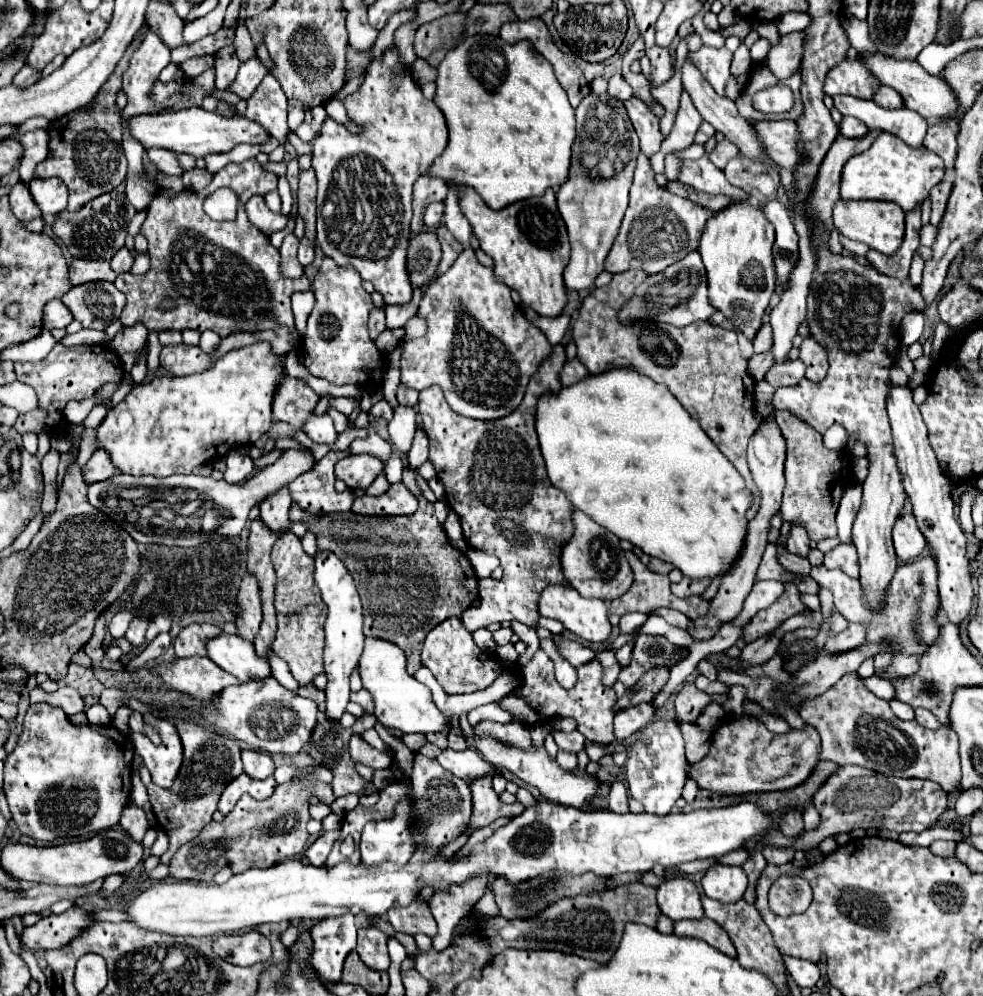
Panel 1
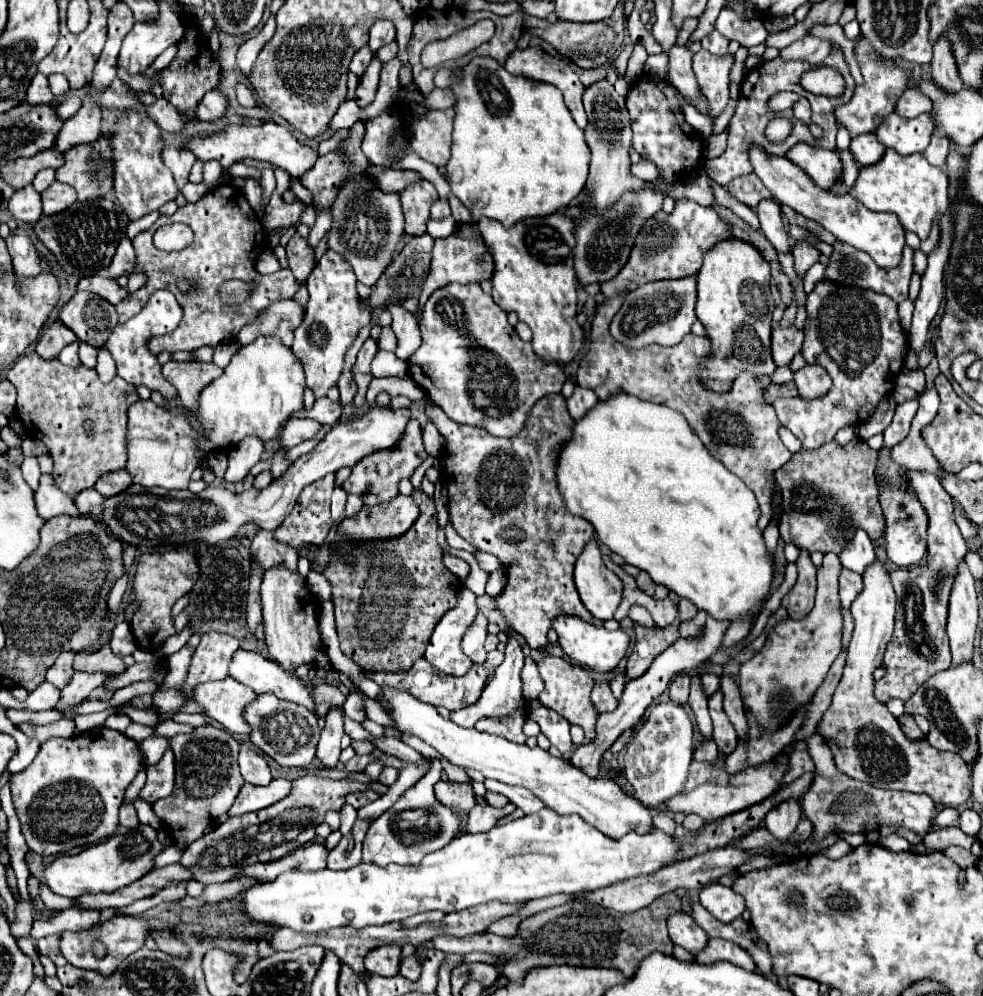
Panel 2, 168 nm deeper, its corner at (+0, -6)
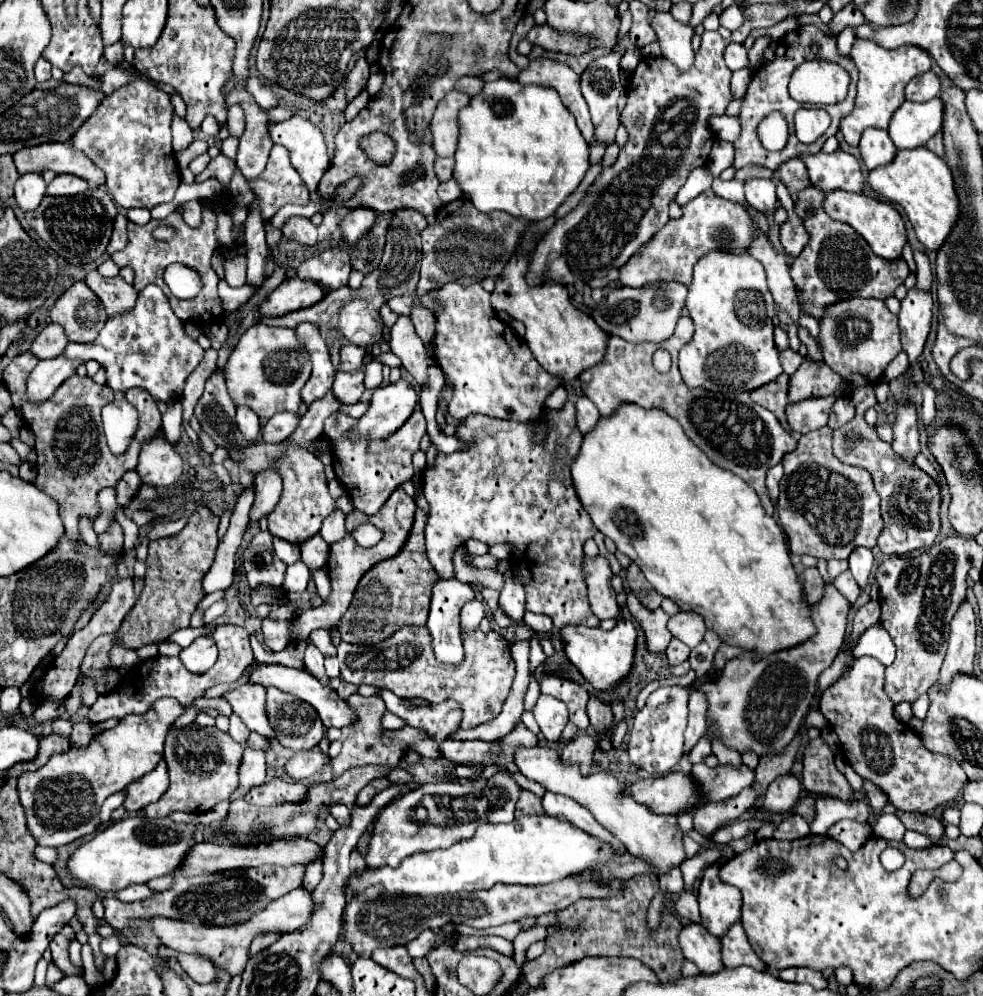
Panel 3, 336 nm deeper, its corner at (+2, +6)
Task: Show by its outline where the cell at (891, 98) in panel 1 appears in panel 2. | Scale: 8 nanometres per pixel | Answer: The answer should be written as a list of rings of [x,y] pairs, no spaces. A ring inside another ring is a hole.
[[[906,89],[902,97],[896,101],[896,113],[902,117],[918,117],[920,113],[928,113],[932,109],[932,101],[918,93],[916,89]]]

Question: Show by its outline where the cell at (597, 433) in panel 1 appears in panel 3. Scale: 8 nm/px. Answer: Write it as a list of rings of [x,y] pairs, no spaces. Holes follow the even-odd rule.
[[[622,405],[612,417],[608,419],[600,419],[596,429],[590,431],[580,447],[580,455],[576,457],[576,461],[572,463],[572,479],[574,479],[574,487],[576,493],[584,505],[584,509],[590,513],[594,525],[606,535],[610,537],[618,551],[622,551],[624,555],[628,555],[644,573],[644,577],[648,579],[648,583],[652,583],[654,589],[658,589],[664,597],[672,599],[680,611],[692,611],[698,613],[706,627],[712,629],[718,637],[722,637],[722,643],[732,645],[732,647],[742,647],[746,651],[754,653],[754,659],[762,659],[768,657],[770,653],[776,653],[780,649],[788,649],[788,647],[796,647],[798,643],[808,641],[810,637],[816,635],[816,627],[812,623],[810,617],[810,605],[804,599],[804,587],[800,585],[800,577],[794,571],[792,559],[790,559],[790,551],[788,545],[784,541],[784,531],[780,529],[780,525],[768,517],[760,505],[760,499],[756,497],[756,491],[750,489],[740,477],[736,477],[734,473],[728,473],[716,465],[712,465],[712,461],[708,461],[708,457],[704,457],[704,453],[684,435],[684,431],[680,429],[680,423],[676,423],[670,415],[666,415],[662,409],[642,409],[638,405]],[[622,511],[632,511],[638,517],[638,525],[642,529],[642,535],[638,537],[628,537],[620,531],[618,527],[618,513]]]

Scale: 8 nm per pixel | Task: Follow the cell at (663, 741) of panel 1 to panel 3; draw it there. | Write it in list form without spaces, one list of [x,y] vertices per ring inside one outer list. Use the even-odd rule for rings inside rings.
[[[660,687],[648,697],[646,705],[636,713],[628,737],[628,755],[636,767],[644,769],[650,775],[666,775],[676,767],[684,747],[688,697],[690,687]]]

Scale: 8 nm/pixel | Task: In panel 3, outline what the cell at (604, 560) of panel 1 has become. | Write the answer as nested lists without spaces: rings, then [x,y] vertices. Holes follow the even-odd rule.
[[[604,557],[584,559],[584,579],[588,585],[588,597],[592,611],[598,619],[620,619],[620,607],[616,603],[616,591],[610,585],[612,571]]]

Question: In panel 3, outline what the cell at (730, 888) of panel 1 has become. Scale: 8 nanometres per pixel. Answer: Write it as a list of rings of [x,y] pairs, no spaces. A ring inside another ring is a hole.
[[[718,863],[706,867],[700,889],[700,925],[716,937],[724,937],[724,933],[740,921],[742,895],[736,887],[726,885],[718,879]]]

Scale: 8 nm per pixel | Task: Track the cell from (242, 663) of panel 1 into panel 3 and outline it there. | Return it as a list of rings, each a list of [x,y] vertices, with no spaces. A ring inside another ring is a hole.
[[[260,665],[260,667],[256,667],[256,669],[252,671],[250,681],[260,683],[260,685],[264,685],[264,687],[276,687],[276,689],[280,689],[280,691],[286,691],[286,693],[290,693],[290,695],[294,695],[294,697],[298,697],[298,699],[310,703],[310,705],[320,713],[320,719],[322,719],[322,723],[324,723],[326,727],[338,727],[338,729],[342,729],[342,727],[346,727],[346,725],[356,723],[356,719],[358,719],[356,709],[352,709],[346,699],[340,699],[340,697],[338,697],[332,689],[328,689],[326,685],[320,685],[320,681],[316,681],[316,677],[312,677],[312,675],[310,675],[308,671],[304,671],[304,669],[292,669],[292,667],[284,667],[284,665]]]

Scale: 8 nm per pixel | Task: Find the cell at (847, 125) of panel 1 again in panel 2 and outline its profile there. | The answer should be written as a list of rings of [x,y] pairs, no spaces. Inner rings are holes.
[[[862,133],[850,141],[850,151],[860,165],[874,165],[884,155],[884,145],[874,137],[874,133]]]

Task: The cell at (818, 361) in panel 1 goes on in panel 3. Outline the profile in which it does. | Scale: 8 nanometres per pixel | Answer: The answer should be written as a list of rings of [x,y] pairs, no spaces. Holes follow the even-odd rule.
[[[804,359],[800,369],[790,377],[788,403],[800,403],[812,397],[840,395],[840,385],[844,385],[844,381],[840,381],[840,375],[834,373],[828,365]]]

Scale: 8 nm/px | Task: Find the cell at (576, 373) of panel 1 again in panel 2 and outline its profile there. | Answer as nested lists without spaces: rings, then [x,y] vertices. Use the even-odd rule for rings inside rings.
[[[576,385],[572,397],[566,399],[572,419],[580,419],[582,413],[586,413],[588,409],[592,409],[596,405],[596,401],[598,401],[598,397],[594,397],[594,391],[592,389],[582,389],[580,385]]]

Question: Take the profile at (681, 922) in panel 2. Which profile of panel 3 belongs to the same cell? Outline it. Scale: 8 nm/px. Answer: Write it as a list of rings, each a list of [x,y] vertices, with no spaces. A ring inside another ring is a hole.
[[[692,923],[680,931],[680,945],[684,957],[700,969],[700,973],[720,973],[724,969],[720,961],[720,939],[708,935],[700,925]]]

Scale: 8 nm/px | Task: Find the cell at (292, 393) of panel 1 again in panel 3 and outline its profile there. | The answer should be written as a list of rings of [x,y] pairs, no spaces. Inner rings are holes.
[[[364,369],[350,371],[350,373],[338,371],[334,385],[332,385],[332,391],[338,397],[338,401],[358,403],[364,393]]]

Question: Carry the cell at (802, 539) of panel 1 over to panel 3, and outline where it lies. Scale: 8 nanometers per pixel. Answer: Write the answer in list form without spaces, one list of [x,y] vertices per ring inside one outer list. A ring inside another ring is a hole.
[[[804,569],[800,573],[800,579],[804,583],[804,591],[806,591],[806,601],[808,603],[816,603],[820,601],[820,597],[824,597],[824,579],[818,573],[818,569]]]

